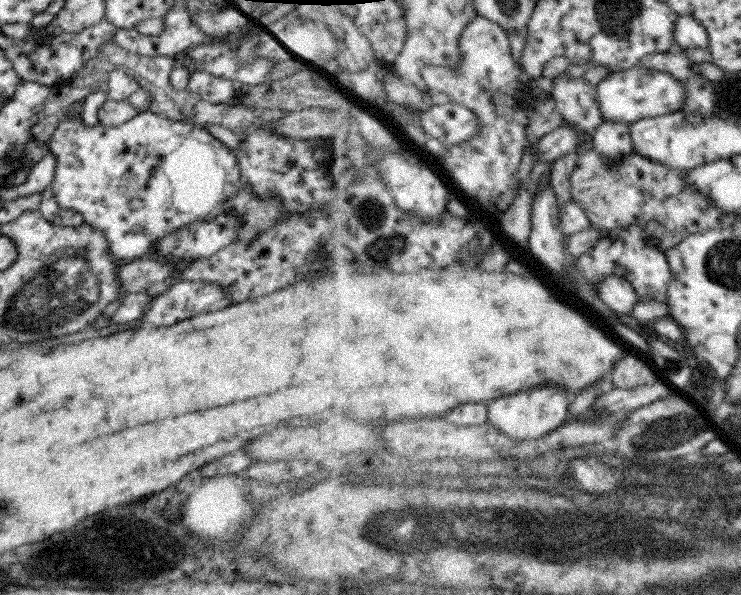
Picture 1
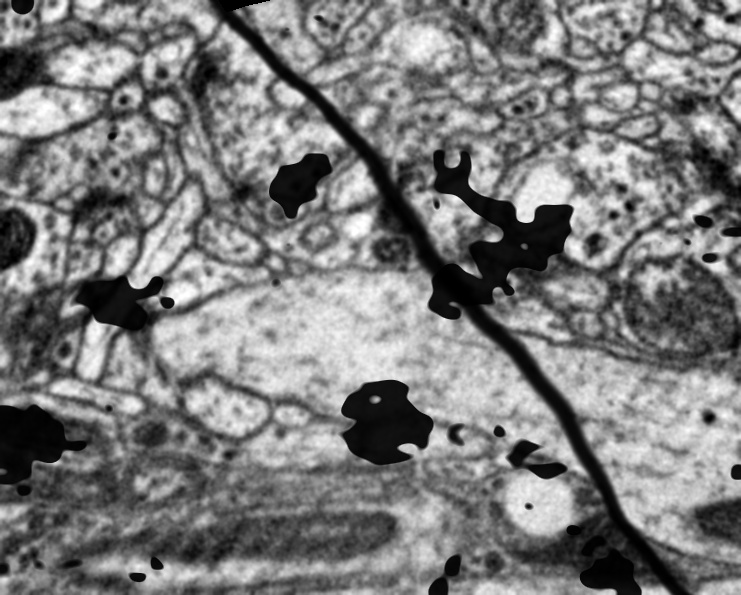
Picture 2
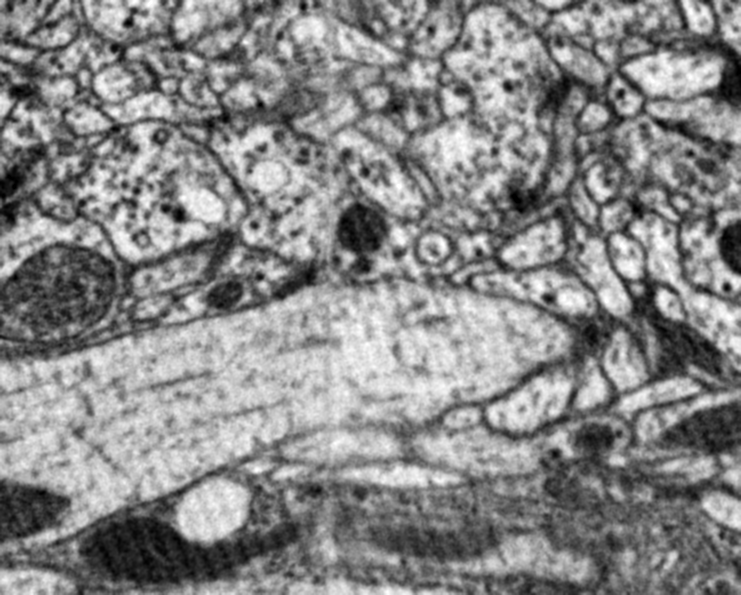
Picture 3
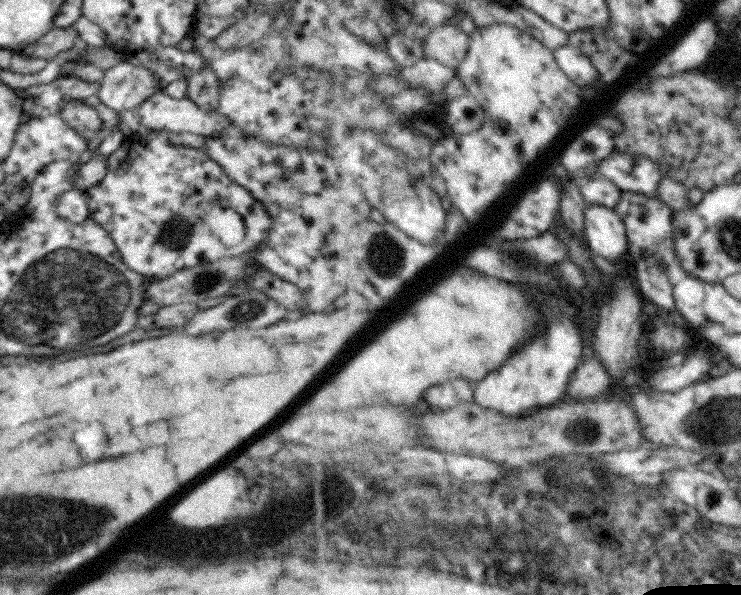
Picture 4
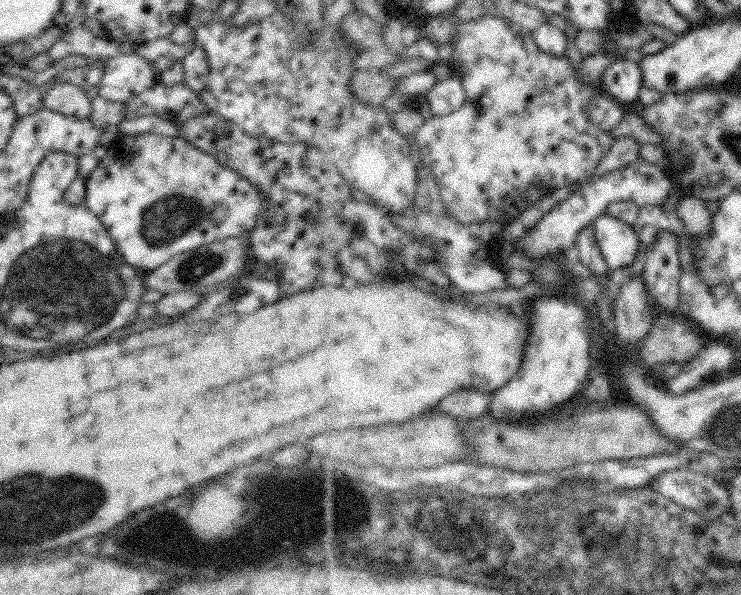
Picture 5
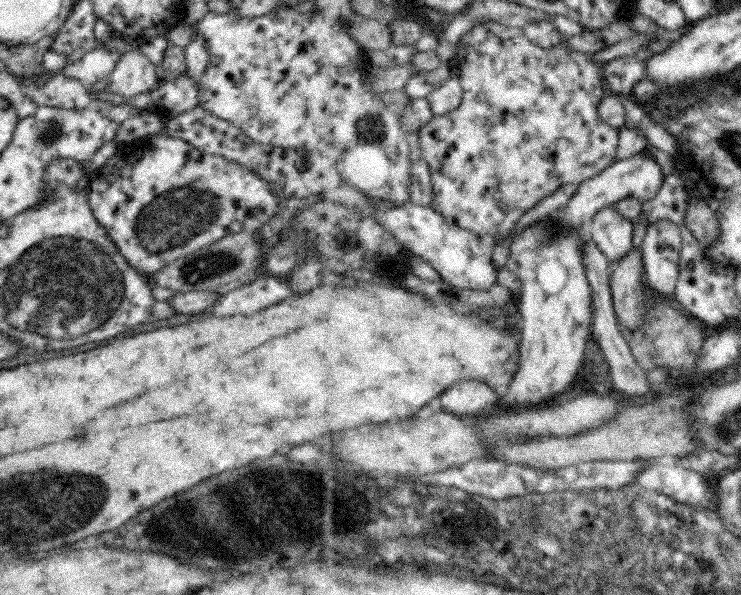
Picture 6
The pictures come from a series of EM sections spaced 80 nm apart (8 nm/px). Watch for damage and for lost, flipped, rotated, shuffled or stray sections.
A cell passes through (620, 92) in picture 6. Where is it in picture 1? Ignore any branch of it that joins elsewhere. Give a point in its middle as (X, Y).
(615, 140)

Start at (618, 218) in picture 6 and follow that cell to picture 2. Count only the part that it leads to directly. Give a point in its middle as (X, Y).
(119, 256)

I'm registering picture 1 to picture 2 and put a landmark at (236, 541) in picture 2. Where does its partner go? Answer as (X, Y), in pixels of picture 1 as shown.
(520, 535)

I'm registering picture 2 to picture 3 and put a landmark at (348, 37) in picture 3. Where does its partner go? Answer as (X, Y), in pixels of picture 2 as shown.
(380, 46)

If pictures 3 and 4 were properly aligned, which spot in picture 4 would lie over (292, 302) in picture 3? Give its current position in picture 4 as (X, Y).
(310, 323)

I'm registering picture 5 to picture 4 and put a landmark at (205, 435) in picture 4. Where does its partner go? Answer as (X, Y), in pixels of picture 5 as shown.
(193, 421)

